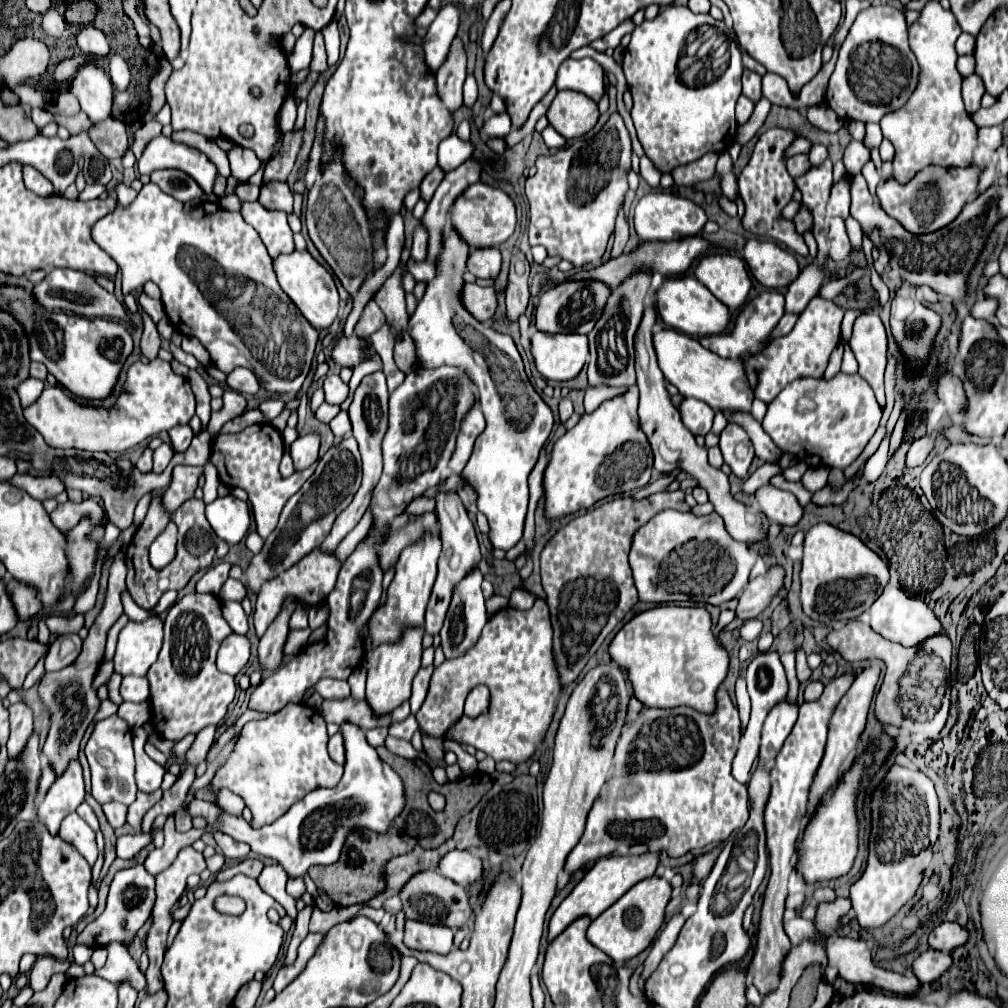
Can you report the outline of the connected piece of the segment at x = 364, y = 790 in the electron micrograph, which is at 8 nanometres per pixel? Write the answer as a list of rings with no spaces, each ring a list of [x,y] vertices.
[[[344,723],[342,725],[342,735],[344,735],[344,745],[346,745],[346,765],[344,765],[344,775],[340,779],[340,783],[332,789],[314,789],[310,791],[302,801],[298,801],[296,805],[290,807],[290,811],[286,815],[282,815],[278,821],[274,821],[272,825],[266,825],[262,829],[254,829],[250,827],[242,817],[232,817],[228,813],[222,813],[220,817],[220,823],[210,829],[190,829],[188,833],[178,833],[174,829],[174,819],[170,817],[164,825],[164,835],[166,835],[166,841],[164,841],[164,847],[160,849],[154,849],[148,853],[146,861],[144,861],[144,867],[150,875],[156,875],[160,871],[164,871],[174,859],[176,855],[180,853],[180,849],[192,845],[196,839],[200,839],[200,835],[204,831],[222,831],[222,833],[228,833],[232,835],[236,841],[244,841],[252,847],[254,853],[258,855],[264,855],[264,857],[270,857],[270,859],[276,859],[290,877],[300,877],[304,871],[308,871],[308,867],[312,865],[332,865],[336,863],[336,859],[340,859],[340,851],[344,849],[344,839],[348,839],[348,835],[352,831],[358,829],[370,829],[370,831],[376,831],[376,833],[386,833],[392,829],[392,819],[396,819],[396,815],[400,815],[400,811],[404,811],[404,803],[406,803],[406,791],[404,791],[404,783],[400,779],[400,775],[390,767],[390,765],[384,765],[382,759],[378,757],[376,749],[370,747],[370,743],[366,741],[364,733],[350,725],[350,723]]]

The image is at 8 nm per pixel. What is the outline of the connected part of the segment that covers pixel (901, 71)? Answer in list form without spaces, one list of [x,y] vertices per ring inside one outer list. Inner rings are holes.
[[[892,5],[864,9],[852,23],[838,51],[834,75],[826,89],[826,103],[840,119],[878,123],[888,111],[904,107],[918,83],[918,63],[908,45],[908,23],[904,11]]]

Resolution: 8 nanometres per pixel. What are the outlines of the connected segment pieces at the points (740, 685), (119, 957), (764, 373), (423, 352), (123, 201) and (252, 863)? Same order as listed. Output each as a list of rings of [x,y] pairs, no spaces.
[[[738,677],[738,681],[736,681],[736,705],[738,705],[738,709],[740,709],[742,727],[746,727],[748,717],[750,717],[750,697],[748,697],[748,691],[746,691],[744,677]]]
[[[108,943],[108,947],[104,947],[108,951],[108,961],[102,969],[96,971],[96,975],[100,975],[102,979],[110,981],[110,983],[120,983],[130,979],[130,983],[142,991],[146,989],[146,977],[138,971],[138,969],[128,969],[128,961],[134,961],[128,953],[128,949],[124,947],[124,943]]]
[[[814,297],[804,313],[798,317],[796,327],[784,335],[774,339],[768,347],[764,347],[760,353],[752,355],[752,367],[758,373],[758,383],[754,389],[754,395],[762,399],[764,403],[770,403],[786,383],[798,379],[798,377],[822,377],[828,365],[828,357],[834,351],[834,347],[840,343],[840,323],[842,323],[844,311],[834,305],[832,301]]]
[[[452,225],[444,229],[444,251],[440,259],[436,259],[436,277],[428,281],[428,289],[410,317],[408,333],[416,343],[416,357],[422,367],[464,367],[480,391],[480,409],[486,417],[486,429],[476,439],[462,475],[470,479],[478,491],[478,511],[488,517],[494,549],[508,551],[522,537],[530,499],[528,475],[552,431],[554,415],[528,383],[522,357],[512,337],[490,329],[490,325],[482,325],[460,303],[460,287],[464,287],[462,275],[466,273],[470,251],[472,247],[460,239],[460,233]]]
[[[118,185],[116,187],[116,197],[118,197],[120,205],[124,205],[124,207],[128,207],[136,199],[136,195],[138,193],[132,187],[126,187],[126,185]]]
[[[246,857],[244,861],[240,861],[238,865],[234,865],[234,867],[230,867],[230,869],[224,869],[224,871],[220,871],[218,873],[218,879],[230,879],[230,877],[234,877],[234,875],[238,875],[238,873],[244,873],[244,875],[248,875],[248,877],[258,877],[260,873],[262,873],[262,869],[264,869],[264,863],[260,861],[260,859],[254,859],[254,857]]]

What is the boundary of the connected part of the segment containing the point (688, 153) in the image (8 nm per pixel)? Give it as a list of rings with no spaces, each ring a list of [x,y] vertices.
[[[668,5],[666,9],[662,9],[652,21],[644,21],[642,25],[638,25],[632,33],[632,41],[628,45],[628,49],[624,51],[624,75],[628,81],[628,89],[632,93],[634,99],[634,107],[632,107],[632,119],[634,119],[634,127],[638,133],[638,139],[646,151],[646,157],[654,163],[654,167],[660,173],[672,173],[676,167],[688,165],[698,161],[702,155],[714,151],[714,153],[722,153],[726,151],[734,139],[736,139],[736,117],[734,117],[734,105],[738,101],[742,93],[741,77],[743,74],[742,55],[737,42],[730,39],[729,49],[736,51],[736,73],[724,73],[718,81],[704,85],[700,89],[696,87],[688,87],[680,81],[680,73],[678,73],[678,59],[680,59],[680,49],[684,47],[684,41],[688,37],[688,33],[692,29],[698,29],[700,25],[714,25],[714,27],[722,27],[726,29],[724,21],[716,21],[712,15],[704,13],[704,15],[696,15],[692,13],[688,7],[682,5]]]

